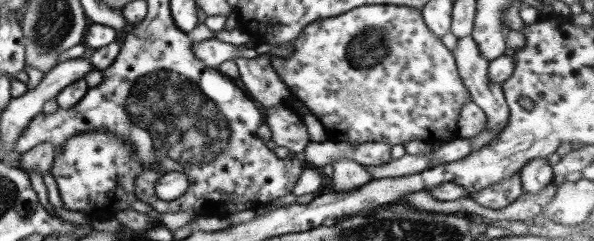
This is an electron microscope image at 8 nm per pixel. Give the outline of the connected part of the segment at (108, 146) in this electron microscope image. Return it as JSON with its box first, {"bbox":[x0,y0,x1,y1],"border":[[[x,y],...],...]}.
{"bbox":[50,129,144,220],"border":[[[95,129],[95,131],[73,135],[59,149],[59,153],[55,154],[55,162],[50,173],[58,185],[64,208],[77,210],[92,218],[109,220],[115,218],[119,212],[132,209],[132,203],[136,201],[134,180],[142,173],[143,168],[144,166],[137,161],[133,147],[129,143],[125,143],[117,135]]]}

